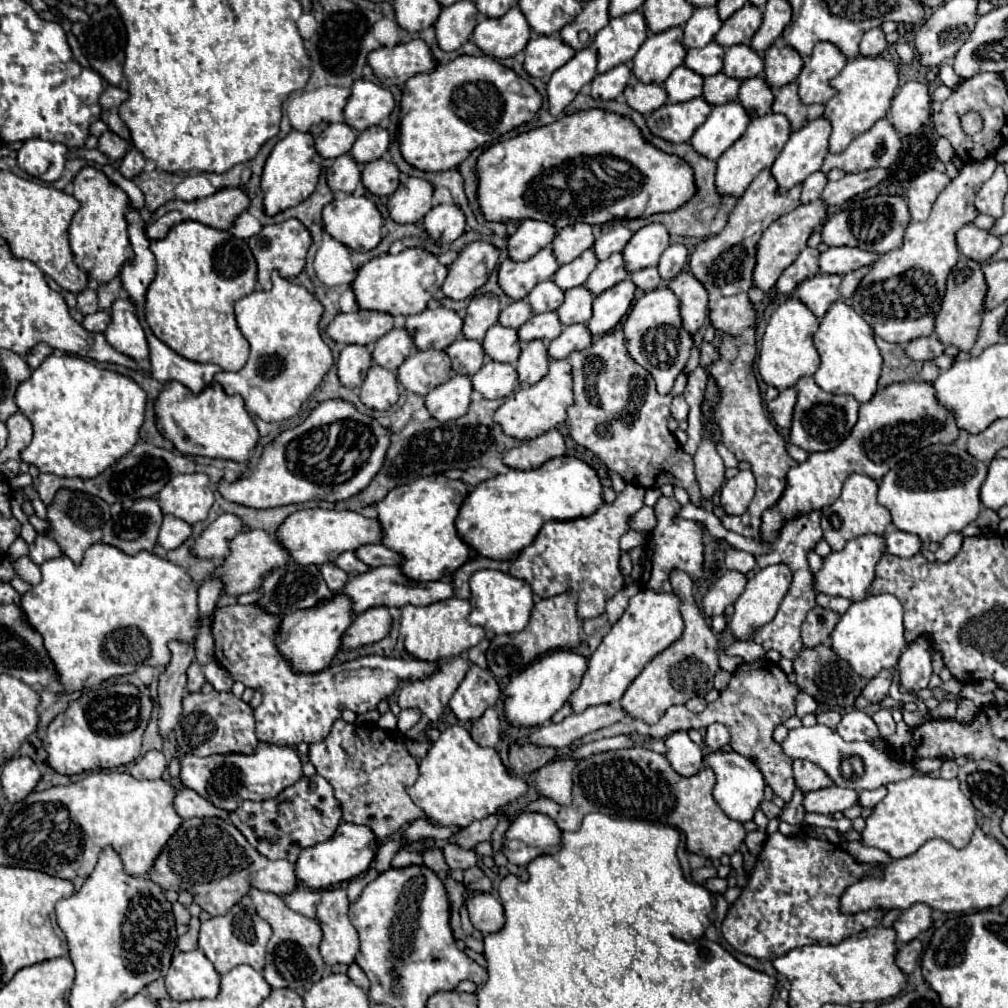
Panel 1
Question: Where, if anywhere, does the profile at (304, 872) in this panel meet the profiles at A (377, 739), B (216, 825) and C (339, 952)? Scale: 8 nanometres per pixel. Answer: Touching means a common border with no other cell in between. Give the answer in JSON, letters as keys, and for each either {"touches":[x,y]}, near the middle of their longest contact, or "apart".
{"A":{"touches":[363,825]},"B":{"touches":[295,875]},"C":{"touches":[318,889]}}

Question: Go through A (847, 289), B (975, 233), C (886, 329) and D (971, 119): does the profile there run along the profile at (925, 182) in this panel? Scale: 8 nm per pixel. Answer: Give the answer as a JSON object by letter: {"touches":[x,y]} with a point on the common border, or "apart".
{"A":"apart","B":"apart","C":{"touches":[933,205]},"D":"apart"}

